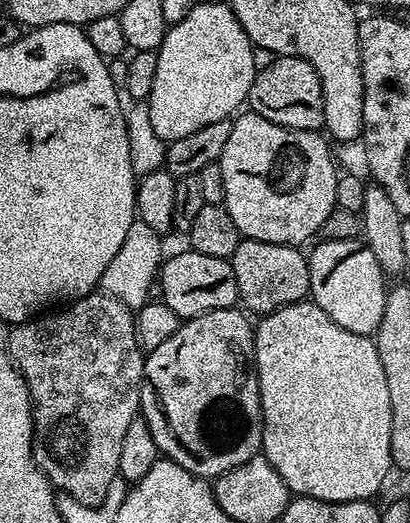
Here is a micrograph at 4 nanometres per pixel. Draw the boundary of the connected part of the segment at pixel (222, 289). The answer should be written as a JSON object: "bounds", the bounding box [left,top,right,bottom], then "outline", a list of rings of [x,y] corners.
{"bounds":[157,248,239,320],"outline":[[[184,248],[162,263],[157,279],[157,286],[163,289],[161,301],[173,312],[177,312],[180,320],[196,318],[205,312],[214,310],[230,310],[239,302],[237,276],[233,276],[233,268],[226,258],[205,256],[201,252]]]}

